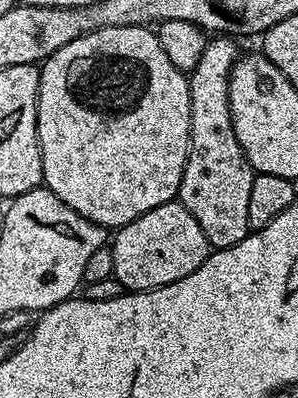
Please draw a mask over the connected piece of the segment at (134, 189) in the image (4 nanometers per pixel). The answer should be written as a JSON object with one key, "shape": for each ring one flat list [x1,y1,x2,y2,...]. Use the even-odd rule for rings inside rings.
{"shape":[[141,24,129,26,109,26,99,28,95,32,85,34,81,38,73,38,69,46,61,46,49,59,42,61,39,68,39,109,37,110,37,134,39,135,39,149,43,159,43,184,65,206,77,210,81,218,89,218,89,222,99,224,108,230,124,228,133,218,141,218,149,210,161,206,165,202,176,199,179,195,181,178,185,174,187,155,191,145,191,131,189,130,189,86,188,77,161,50,158,35,150,27]]}

